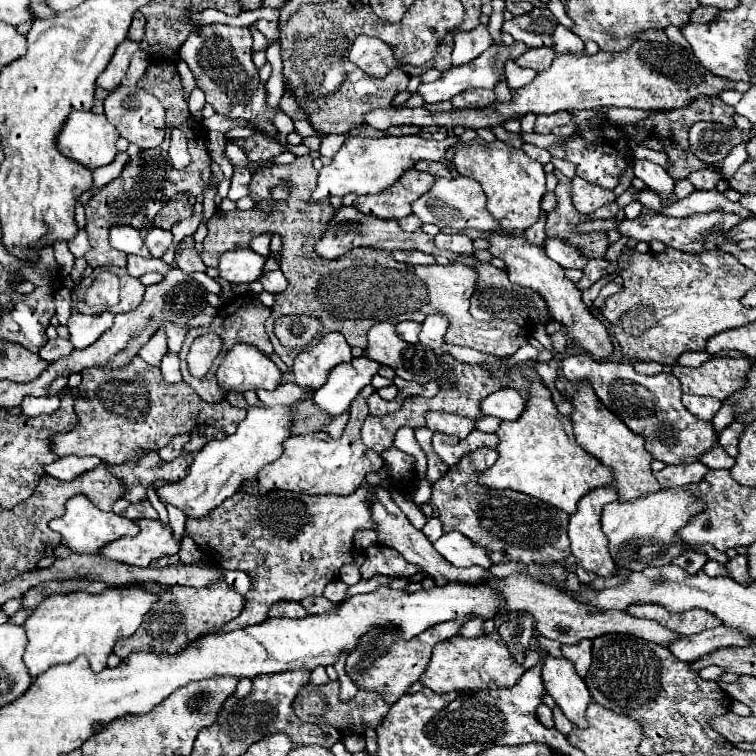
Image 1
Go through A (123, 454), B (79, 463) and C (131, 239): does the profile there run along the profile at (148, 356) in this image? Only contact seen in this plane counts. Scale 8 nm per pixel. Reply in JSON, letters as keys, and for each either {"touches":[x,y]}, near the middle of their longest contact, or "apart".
{"A":{"touches":[147,362]},"B":"apart","C":"apart"}

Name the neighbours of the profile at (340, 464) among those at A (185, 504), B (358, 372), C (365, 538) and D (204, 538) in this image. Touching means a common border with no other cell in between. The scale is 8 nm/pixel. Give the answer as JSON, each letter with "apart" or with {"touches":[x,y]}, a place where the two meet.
{"A":{"touches":[279,456]},"B":{"touches":[351,404]},"C":"apart","D":{"touches":[301,492]}}

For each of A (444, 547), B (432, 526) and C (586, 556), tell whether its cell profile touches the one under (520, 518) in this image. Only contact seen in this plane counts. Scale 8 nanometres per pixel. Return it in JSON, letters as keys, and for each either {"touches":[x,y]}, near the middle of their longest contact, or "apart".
{"A":{"touches":[473,542]},"B":{"touches":[440,521]},"C":{"touches":[568,536]}}

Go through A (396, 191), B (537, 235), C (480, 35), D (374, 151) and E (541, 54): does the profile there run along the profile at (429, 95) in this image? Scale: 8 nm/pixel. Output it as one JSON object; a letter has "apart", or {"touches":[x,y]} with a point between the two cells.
{"A":"apart","B":"apart","C":{"touches":[473,58]},"D":"apart","E":{"touches":[521,54]}}

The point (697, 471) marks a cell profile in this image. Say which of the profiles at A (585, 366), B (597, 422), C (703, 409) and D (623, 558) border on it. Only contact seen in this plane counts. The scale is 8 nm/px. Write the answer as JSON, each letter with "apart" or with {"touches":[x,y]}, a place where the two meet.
{"A":{"touches":[682,464]},"B":{"touches":[657,480]},"C":"apart","D":{"touches":[672,487]}}

